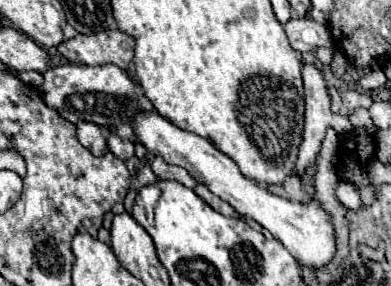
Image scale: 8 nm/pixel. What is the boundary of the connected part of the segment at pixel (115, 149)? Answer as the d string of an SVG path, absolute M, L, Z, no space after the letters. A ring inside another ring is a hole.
M111 133L109 139L107 139L107 143L109 143L109 151L115 157L119 157L121 161L127 161L127 159L131 159L135 155L135 147L133 147L133 143L129 139L121 139L119 135Z

